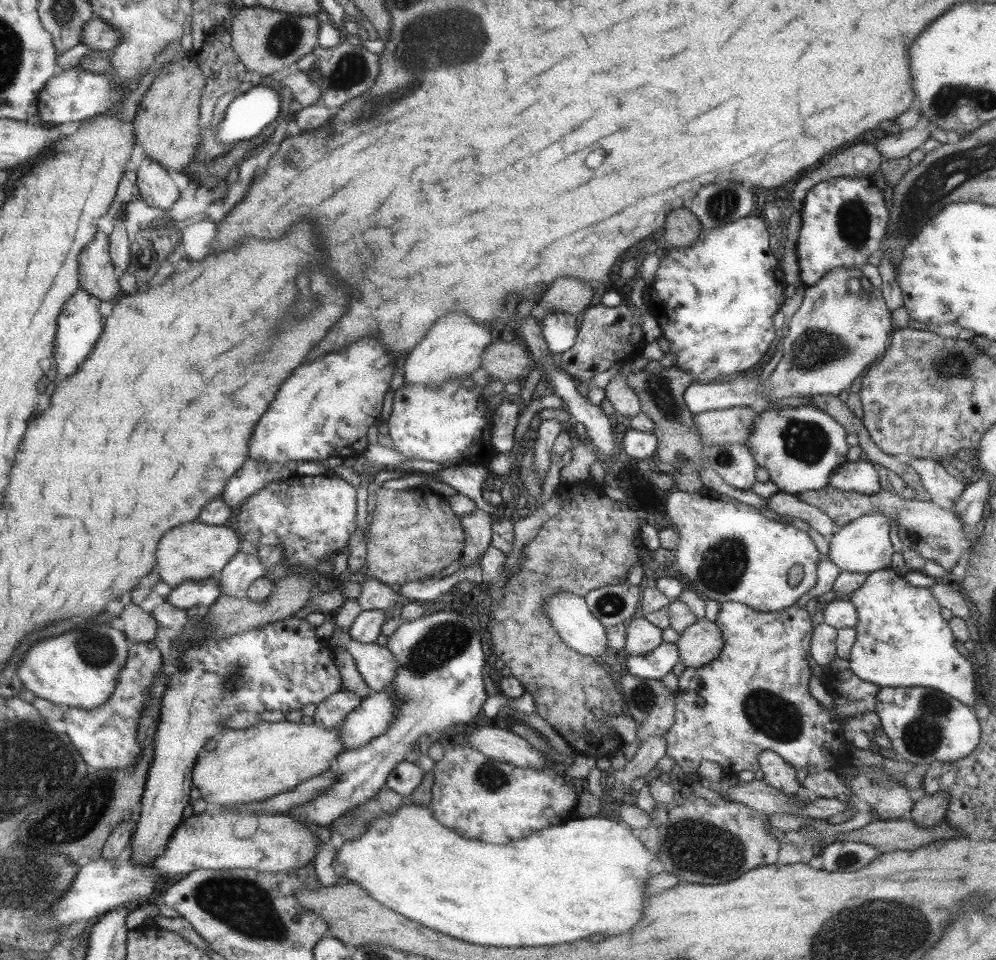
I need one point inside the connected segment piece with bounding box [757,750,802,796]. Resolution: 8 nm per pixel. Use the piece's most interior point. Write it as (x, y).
(777, 773)

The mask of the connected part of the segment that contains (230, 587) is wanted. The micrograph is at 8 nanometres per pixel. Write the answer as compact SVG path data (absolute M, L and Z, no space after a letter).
M239 551L216 576L219 594L235 596L238 590L246 591L247 587L256 578L263 577L265 572L265 567L261 565L257 555Z

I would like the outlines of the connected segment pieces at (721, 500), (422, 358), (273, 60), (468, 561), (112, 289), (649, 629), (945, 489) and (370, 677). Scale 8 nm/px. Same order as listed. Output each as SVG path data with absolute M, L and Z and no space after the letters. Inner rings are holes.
M705 486L695 492L672 489L665 500L664 508L665 514L677 529L680 540L673 550L661 547L654 550L653 559L646 567L662 566L666 569L673 564L675 570L691 582L692 589L702 592L707 599L718 603L740 602L756 611L779 612L791 606L799 596L803 596L807 590L815 586L815 568L819 562L819 554L811 538L787 522L769 519L761 515L755 507L738 502L722 493L715 493ZM793 564L800 564L804 575L795 587L790 587L787 585L787 570Z
M451 312L443 318L439 318L435 322L435 326L431 326L431 330L427 332L427 338L423 338L423 342L419 342L419 346L415 346L415 350L411 350L411 354L405 354L407 360L401 366L403 385L431 386L443 383L443 381L458 381L460 375L470 375L477 368L481 368L483 346L487 346L491 342L489 334L491 334L491 328L471 321L471 317L465 316L463 312Z
M255 4L251 7L244 6L234 12L230 28L230 48L248 74L255 72L265 77L312 53L317 48L318 32L319 22L313 15L290 15Z
M478 508L464 514L461 518L466 538L460 561L462 568L471 566L473 562L479 563L484 550L490 546L491 521L489 514Z
M99 229L95 239L81 253L80 288L95 297L115 303L122 295L121 274L110 254L110 238Z
M631 618L626 627L624 642L625 652L639 656L650 653L662 644L661 629L650 623L646 618Z
M903 459L919 476L927 499L947 498L953 501L965 485L947 474L941 464L930 459Z
M333 626L333 632L326 640L331 643L331 648L343 647L351 655L363 683L373 692L391 686L397 662L387 647L375 643L361 644L337 626Z

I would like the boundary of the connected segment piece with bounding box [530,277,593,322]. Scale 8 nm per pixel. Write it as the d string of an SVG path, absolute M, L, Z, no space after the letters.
M571 277L559 278L547 287L530 315L537 322L541 322L547 313L553 311L569 313L575 317L587 308L591 296L593 287L587 281Z

